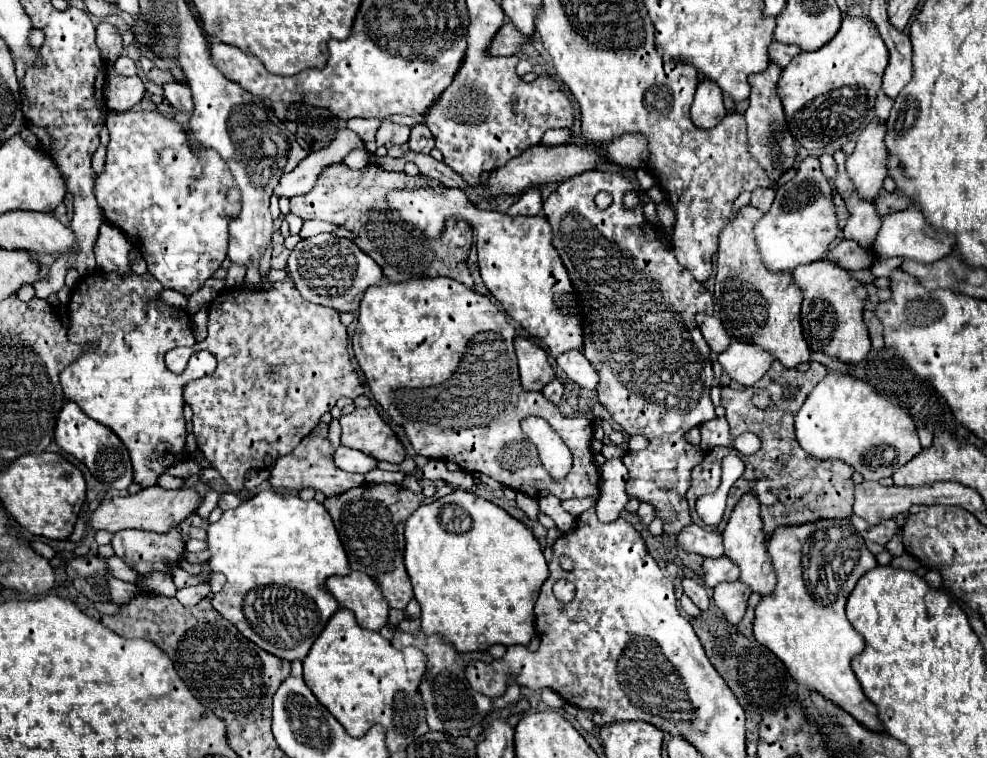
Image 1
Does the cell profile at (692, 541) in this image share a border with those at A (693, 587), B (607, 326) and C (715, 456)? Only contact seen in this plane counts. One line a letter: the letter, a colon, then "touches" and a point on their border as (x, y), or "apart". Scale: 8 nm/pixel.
A: apart
B: touches (681, 548)
C: touches (698, 525)

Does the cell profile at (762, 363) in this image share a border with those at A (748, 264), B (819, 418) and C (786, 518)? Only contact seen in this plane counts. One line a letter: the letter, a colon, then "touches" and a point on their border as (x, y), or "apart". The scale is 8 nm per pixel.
A: touches (756, 346)
B: apart
C: touches (759, 378)

